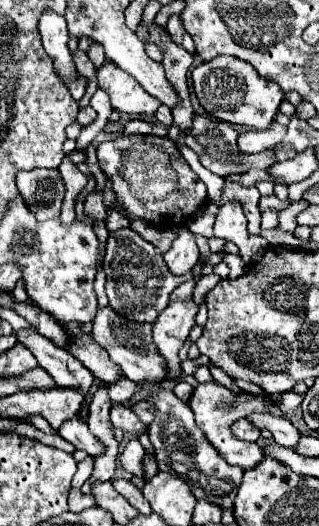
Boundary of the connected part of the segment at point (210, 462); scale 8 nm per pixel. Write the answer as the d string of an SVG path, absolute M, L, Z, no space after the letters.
M156 391L152 399L156 403L156 419L152 425L148 425L150 441L156 449L158 469L178 475L190 485L190 491L198 499L206 499L212 503L220 503L224 509L232 509L238 485L244 477L244 471L240 467L228 465L222 455L216 451L216 447L206 439L206 435L196 427L194 413L188 403L180 401L172 391Z

